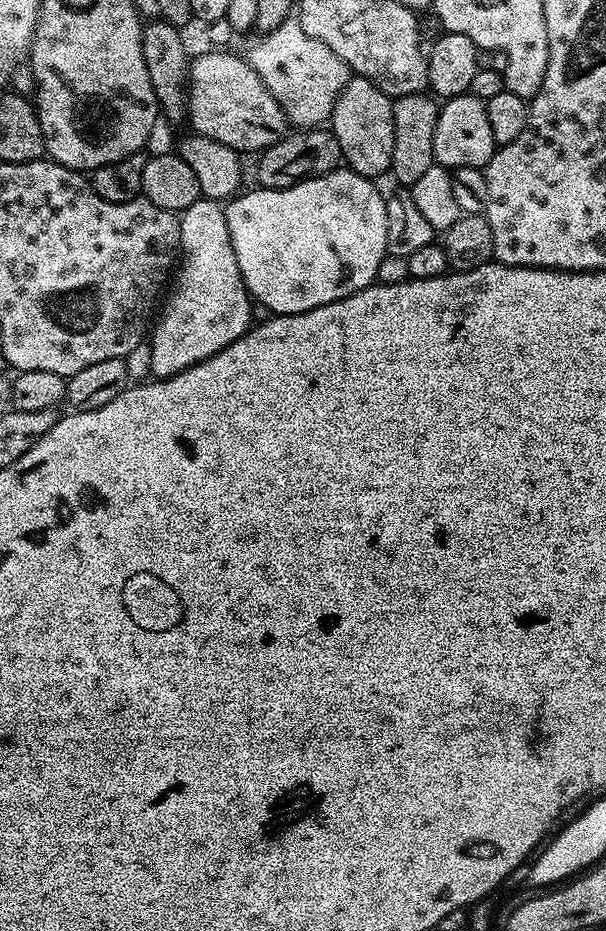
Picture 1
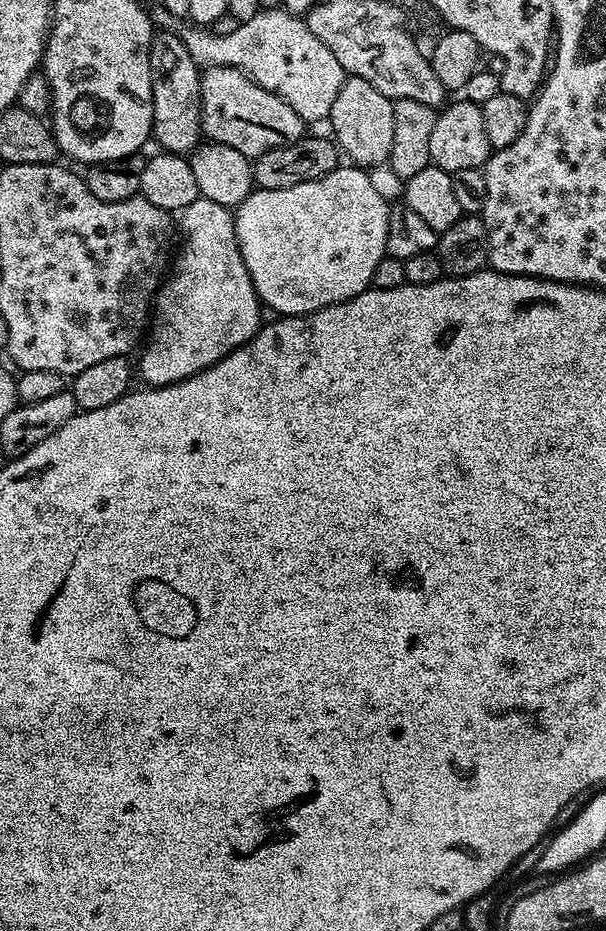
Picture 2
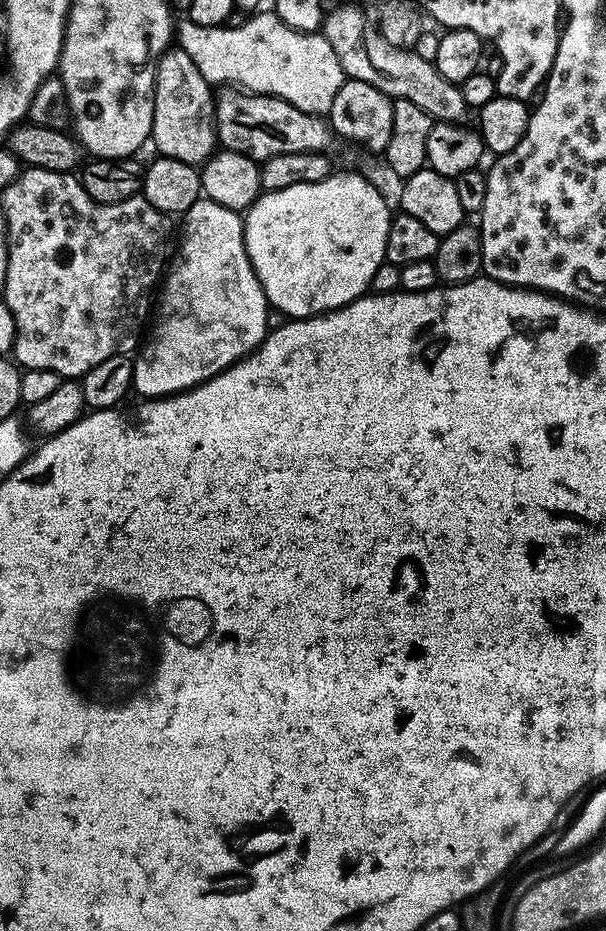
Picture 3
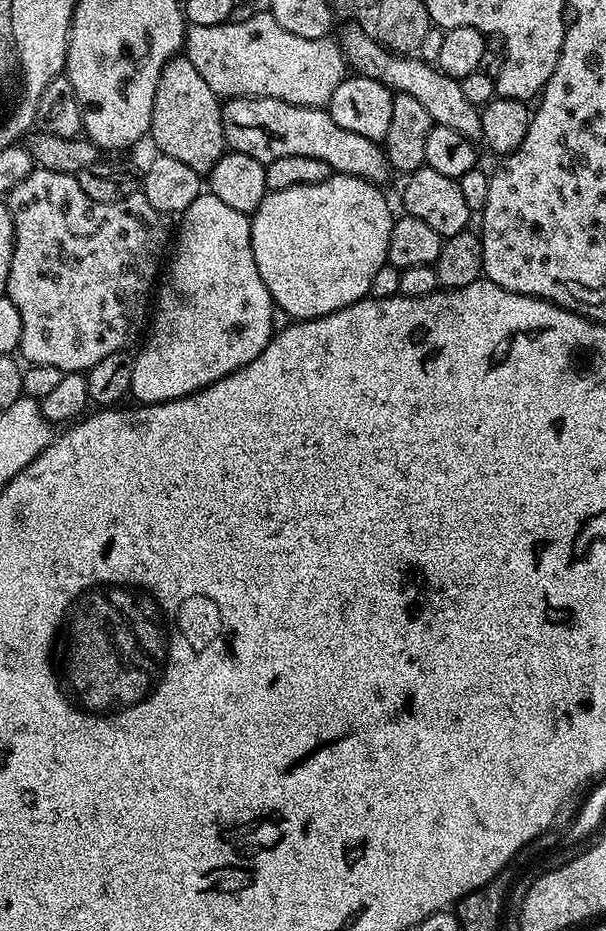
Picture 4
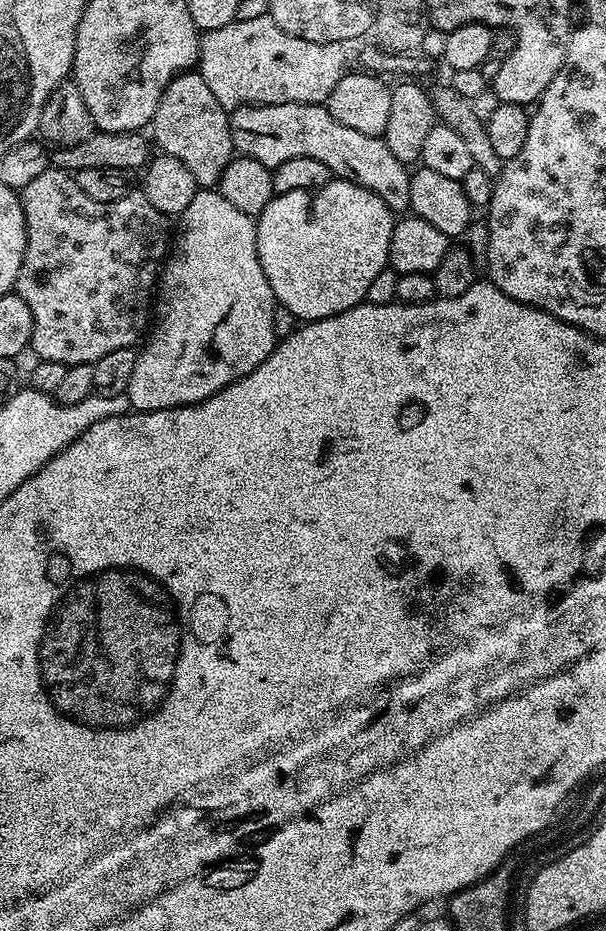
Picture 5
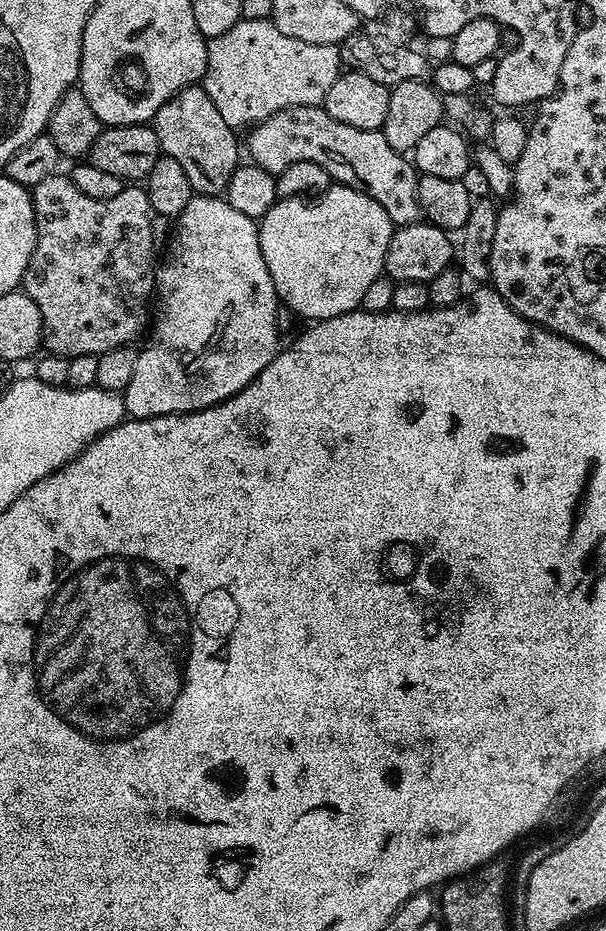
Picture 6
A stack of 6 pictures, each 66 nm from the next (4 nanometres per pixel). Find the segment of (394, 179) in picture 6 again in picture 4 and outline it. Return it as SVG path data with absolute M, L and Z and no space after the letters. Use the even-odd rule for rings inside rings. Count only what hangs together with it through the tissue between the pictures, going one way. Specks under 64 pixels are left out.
M234 96L223 101L220 113L225 145L231 151L258 158L258 162L265 166L278 158L305 156L326 162L333 173L342 176L361 176L363 180L381 182L390 173L388 157L384 155L384 149L377 141L362 138L360 134L350 134L350 130L342 130L342 126L338 126L338 122L334 122L332 115L324 108L307 108L269 96Z

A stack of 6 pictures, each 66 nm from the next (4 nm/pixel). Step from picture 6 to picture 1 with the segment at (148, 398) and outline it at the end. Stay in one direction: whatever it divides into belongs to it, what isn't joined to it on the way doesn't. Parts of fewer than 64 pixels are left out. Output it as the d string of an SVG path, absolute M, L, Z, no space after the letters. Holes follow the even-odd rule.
M201 198L179 213L182 259L175 273L176 289L169 294L164 313L150 332L153 377L173 376L218 354L218 350L230 346L253 327L254 301L244 284L242 270L238 270L238 258L234 258L224 210L223 203Z

